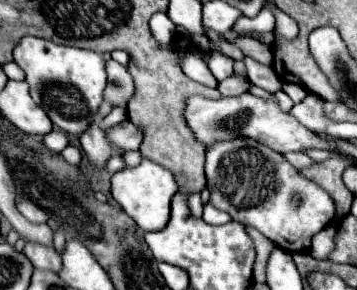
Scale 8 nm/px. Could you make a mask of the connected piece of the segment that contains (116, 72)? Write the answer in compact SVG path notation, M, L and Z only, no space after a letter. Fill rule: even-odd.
M108 59L106 71L108 71L108 87L104 99L110 101L114 107L126 107L130 97L134 95L134 83L130 73L126 71L126 67L118 65L112 59Z

